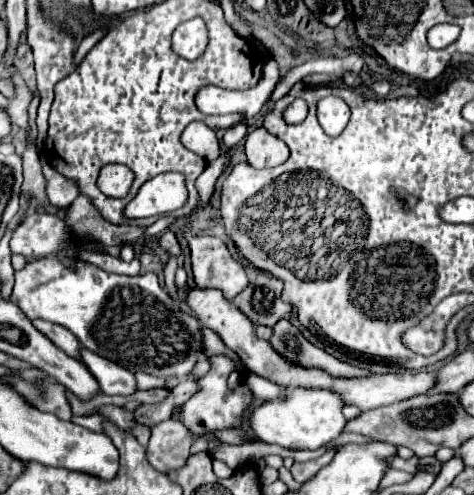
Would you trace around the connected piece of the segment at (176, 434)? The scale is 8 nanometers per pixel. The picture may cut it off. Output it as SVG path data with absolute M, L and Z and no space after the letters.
M176 419L160 421L152 427L152 437L146 449L148 463L160 473L168 473L170 469L178 469L186 463L190 455L192 443L200 435L190 433L186 425Z

